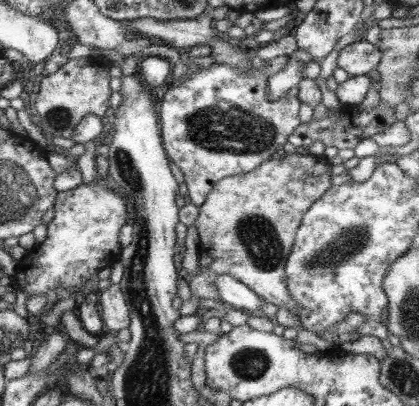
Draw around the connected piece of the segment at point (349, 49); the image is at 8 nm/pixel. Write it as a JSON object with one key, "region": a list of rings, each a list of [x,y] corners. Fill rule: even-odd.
{"region":[[[367,40],[351,43],[341,47],[337,65],[344,69],[349,76],[362,76],[371,73],[381,61],[381,51]]]}

